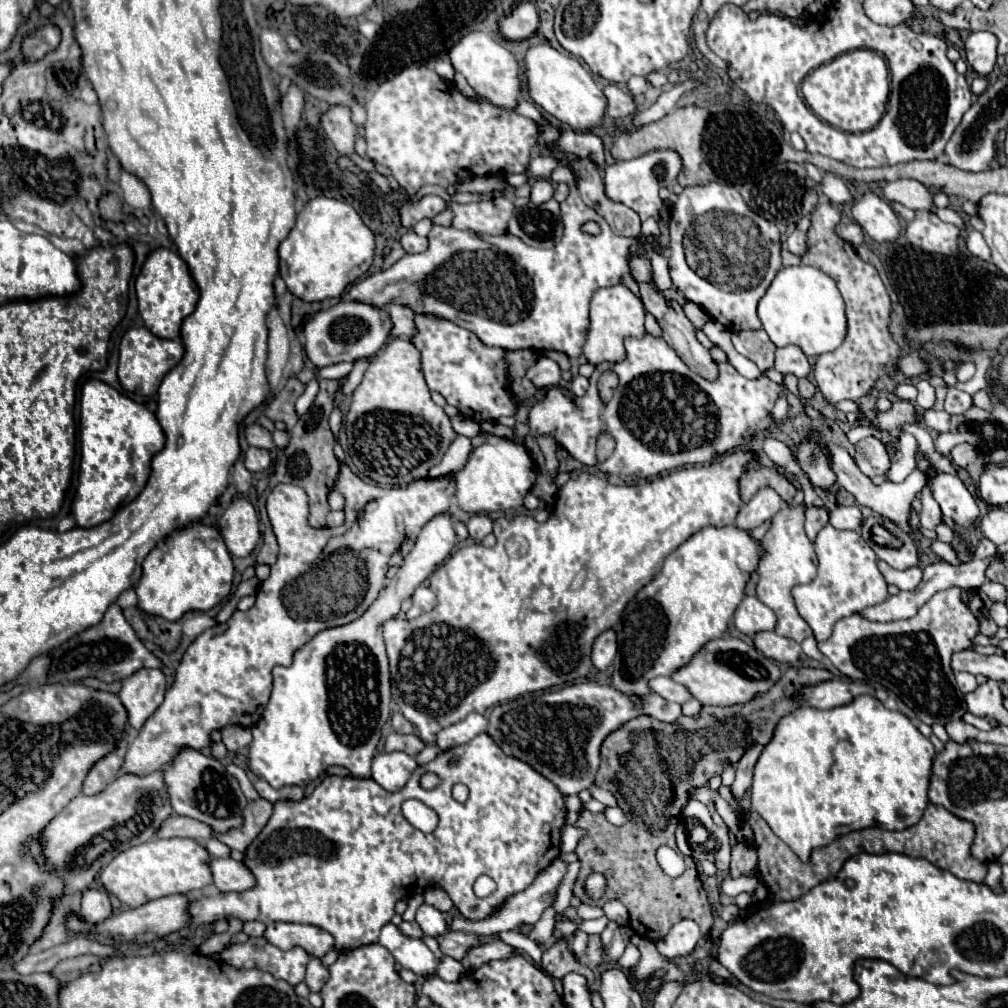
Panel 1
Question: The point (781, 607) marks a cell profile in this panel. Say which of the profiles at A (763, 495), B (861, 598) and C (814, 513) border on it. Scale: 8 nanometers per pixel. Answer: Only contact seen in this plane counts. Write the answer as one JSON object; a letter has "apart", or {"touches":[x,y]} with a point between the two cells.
{"A":{"touches":[777,511]},"B":{"touches":[806,583]},"C":{"touches":[803,526]}}

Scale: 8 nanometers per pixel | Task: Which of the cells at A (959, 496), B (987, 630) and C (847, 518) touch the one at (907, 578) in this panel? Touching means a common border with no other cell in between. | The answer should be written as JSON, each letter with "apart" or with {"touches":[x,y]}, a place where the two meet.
{"A":"apart","B":"apart","C":"apart"}

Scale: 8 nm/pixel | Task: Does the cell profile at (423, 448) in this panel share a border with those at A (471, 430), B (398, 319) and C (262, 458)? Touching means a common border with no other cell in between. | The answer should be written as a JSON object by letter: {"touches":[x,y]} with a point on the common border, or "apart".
{"A":{"touches":[453,428]},"B":{"touches":[399,337]},"C":"apart"}

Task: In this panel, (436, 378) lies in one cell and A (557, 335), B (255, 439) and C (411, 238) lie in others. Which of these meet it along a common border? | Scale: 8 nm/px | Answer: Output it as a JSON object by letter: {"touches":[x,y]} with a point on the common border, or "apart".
{"A":{"touches":[463,327]},"B":"apart","C":"apart"}

